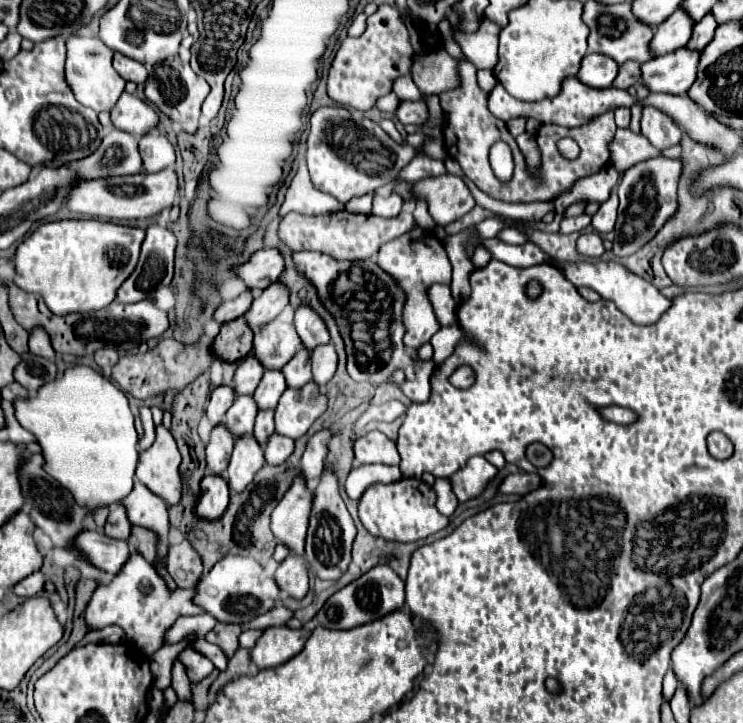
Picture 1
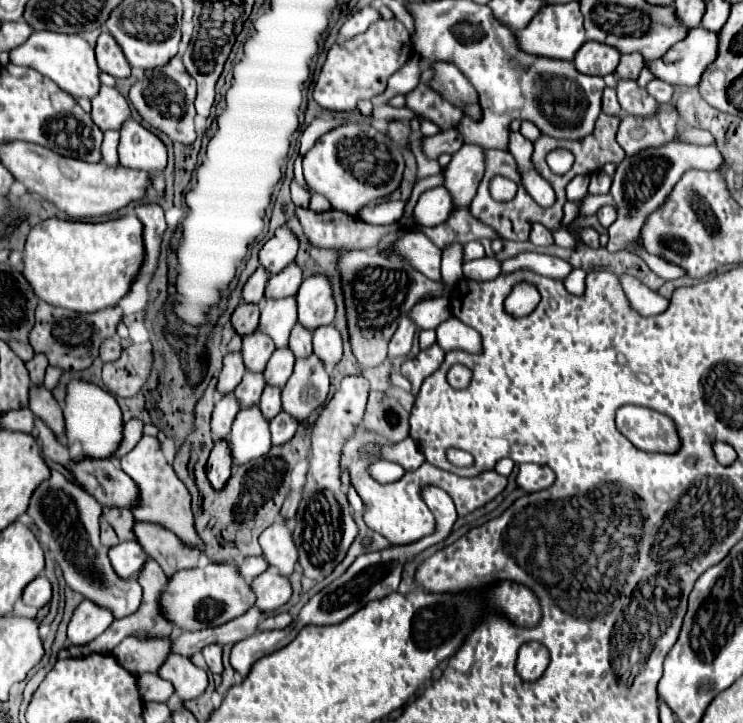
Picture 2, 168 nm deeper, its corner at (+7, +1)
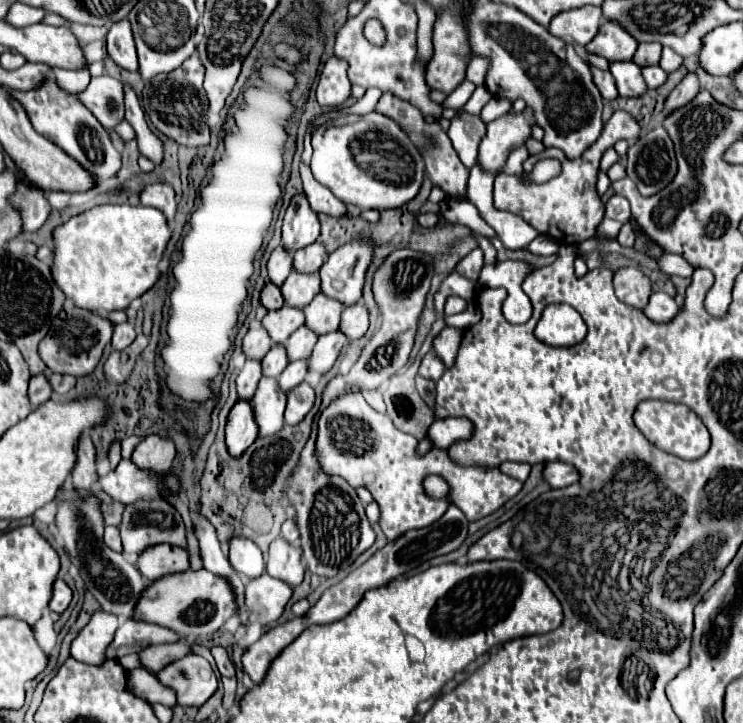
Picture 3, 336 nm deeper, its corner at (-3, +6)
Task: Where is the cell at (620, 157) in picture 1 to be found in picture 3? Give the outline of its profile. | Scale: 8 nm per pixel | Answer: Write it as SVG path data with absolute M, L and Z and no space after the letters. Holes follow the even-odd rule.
M689 73L689 75L671 91L671 95L667 97L665 107L663 107L663 117L667 117L667 115L671 115L673 111L677 111L679 107L685 107L687 103L691 103L691 99L695 99L697 93L699 93L697 75Z

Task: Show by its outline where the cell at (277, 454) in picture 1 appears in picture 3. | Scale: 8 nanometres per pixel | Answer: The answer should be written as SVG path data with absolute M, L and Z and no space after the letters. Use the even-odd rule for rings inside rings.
M301 383L299 387L295 387L291 391L291 395L287 395L287 409L285 409L285 423L287 425L297 425L305 419L305 415L309 413L309 409L313 407L315 401L315 393L311 389L309 383Z

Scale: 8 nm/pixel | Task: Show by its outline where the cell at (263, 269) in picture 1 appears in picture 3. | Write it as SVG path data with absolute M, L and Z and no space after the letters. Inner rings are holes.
M295 195L283 219L283 247L299 251L319 237L319 219L311 211L305 195Z

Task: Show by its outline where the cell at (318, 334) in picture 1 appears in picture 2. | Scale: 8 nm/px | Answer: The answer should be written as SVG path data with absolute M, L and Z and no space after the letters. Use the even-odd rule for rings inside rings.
M313 274L303 280L297 292L299 322L305 328L327 326L335 318L335 298L327 274Z

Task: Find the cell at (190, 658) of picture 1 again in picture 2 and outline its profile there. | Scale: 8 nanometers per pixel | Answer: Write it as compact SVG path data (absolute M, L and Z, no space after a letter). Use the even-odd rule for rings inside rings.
M171 654L159 668L159 676L173 684L175 694L187 702L199 698L207 688L207 672L197 668L189 658Z

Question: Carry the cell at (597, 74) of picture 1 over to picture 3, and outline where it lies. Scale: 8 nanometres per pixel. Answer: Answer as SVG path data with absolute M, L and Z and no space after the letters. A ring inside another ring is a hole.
M607 21L599 33L593 37L593 41L589 45L585 45L587 53L593 55L601 55L607 61L631 61L637 49L637 41L627 35L627 31L623 31L623 27L619 27L617 23Z

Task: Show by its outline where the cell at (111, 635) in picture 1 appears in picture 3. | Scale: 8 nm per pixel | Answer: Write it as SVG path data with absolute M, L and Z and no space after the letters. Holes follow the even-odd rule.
M127 619L117 629L117 633L115 633L113 641L109 643L109 649L105 651L105 655L109 659L119 659L127 653L139 653L141 649L145 649L149 645L173 643L177 639L179 639L179 635L171 629L159 627L155 623L145 623L145 621L139 621L139 619Z

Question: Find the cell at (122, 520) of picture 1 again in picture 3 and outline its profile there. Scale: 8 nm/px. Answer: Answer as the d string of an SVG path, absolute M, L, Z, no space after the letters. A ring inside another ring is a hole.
M109 525L109 527L105 529L105 543L107 543L113 551L121 551L121 549L123 549L123 545L121 545L121 535L119 535L119 529L117 529L117 527Z

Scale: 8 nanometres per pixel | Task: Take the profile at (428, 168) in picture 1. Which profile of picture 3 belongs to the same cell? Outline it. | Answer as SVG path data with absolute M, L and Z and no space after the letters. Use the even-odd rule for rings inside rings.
M479 85L475 89L475 93L471 95L471 99L457 111L457 113L471 113L471 115L481 115L481 109L485 107L485 103L491 99L491 93L485 89L485 85Z

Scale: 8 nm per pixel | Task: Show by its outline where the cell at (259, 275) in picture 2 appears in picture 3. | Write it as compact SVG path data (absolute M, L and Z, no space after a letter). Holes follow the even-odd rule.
M277 247L269 261L267 261L267 273L269 273L269 281L275 283L277 287L283 285L283 281L287 279L287 275L291 273L291 263L293 263L293 253L283 251L283 247Z

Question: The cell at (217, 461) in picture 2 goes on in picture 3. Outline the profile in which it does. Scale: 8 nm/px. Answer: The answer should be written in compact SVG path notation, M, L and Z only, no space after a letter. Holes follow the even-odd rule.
M237 401L229 411L227 427L225 427L227 453L233 459L237 459L247 451L247 447L255 439L257 439L257 431L255 431L255 421L251 419L251 405Z

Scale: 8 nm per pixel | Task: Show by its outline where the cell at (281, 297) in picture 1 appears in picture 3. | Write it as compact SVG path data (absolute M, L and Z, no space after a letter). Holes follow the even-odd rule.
M315 241L311 243L309 247L301 249L295 253L295 259L293 259L293 271L297 273L303 273L303 275L311 275L311 273L317 273L321 263L323 263L323 255L325 255L325 247L323 243Z

